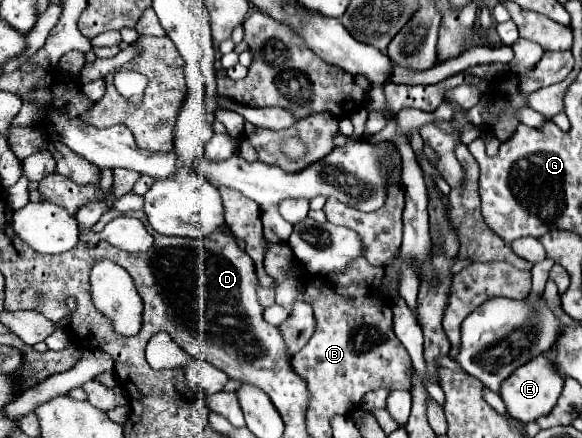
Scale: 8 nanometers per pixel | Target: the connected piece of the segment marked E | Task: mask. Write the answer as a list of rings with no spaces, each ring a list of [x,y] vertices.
[[[537,356],[533,360],[529,360],[527,364],[519,366],[509,378],[505,378],[505,382],[501,384],[501,398],[505,402],[507,414],[515,420],[521,422],[531,422],[539,416],[545,416],[551,412],[551,408],[555,406],[559,394],[563,390],[563,378],[553,370],[551,362],[547,356]]]

